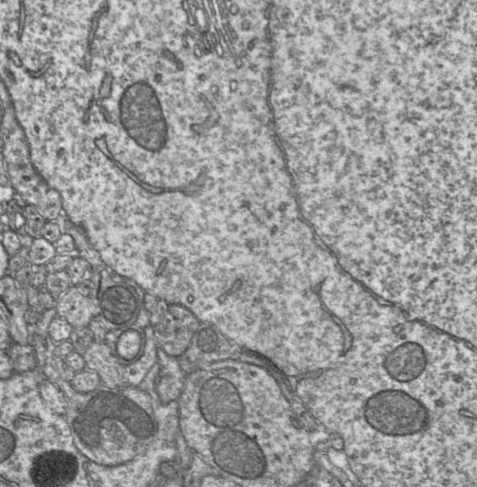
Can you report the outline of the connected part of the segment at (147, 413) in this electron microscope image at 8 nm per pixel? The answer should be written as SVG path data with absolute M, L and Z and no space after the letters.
M32 333L32 345L38 369L44 378L55 384L66 397L65 419L74 443L83 455L97 464L113 467L125 464L146 451L157 433L157 422L149 394L131 385L110 388L103 384L92 392L80 393L65 380L64 359L58 354L57 343L49 334Z

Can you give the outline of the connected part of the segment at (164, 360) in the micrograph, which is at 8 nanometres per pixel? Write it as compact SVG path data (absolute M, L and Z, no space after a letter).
M160 347L157 349L160 372L156 381L156 390L163 403L178 400L186 381L186 374L182 371L178 359L165 353Z

